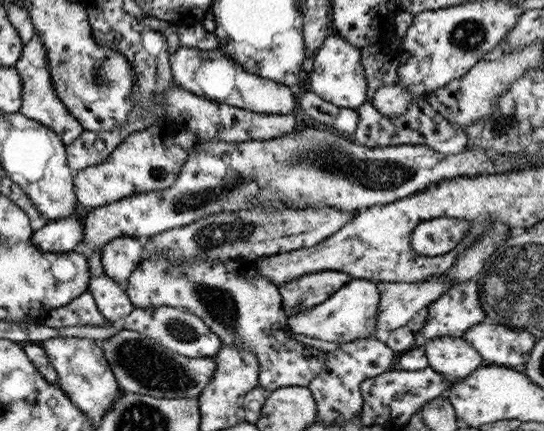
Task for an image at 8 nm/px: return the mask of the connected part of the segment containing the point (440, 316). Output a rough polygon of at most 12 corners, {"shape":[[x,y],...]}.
{"shape":[[475,280],[457,283],[425,308],[414,344],[463,338],[486,321]]}

